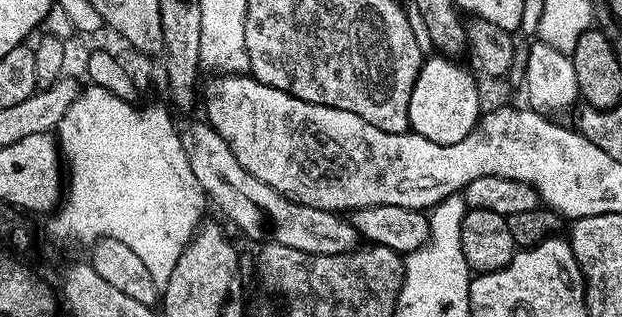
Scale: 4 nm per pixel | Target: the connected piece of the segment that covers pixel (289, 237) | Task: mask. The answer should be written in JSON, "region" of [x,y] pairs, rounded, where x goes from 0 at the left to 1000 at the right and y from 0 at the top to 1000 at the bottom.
{"region":[[[323,385],[305,388],[301,394],[299,413],[291,416],[293,467],[299,473],[302,508],[322,571],[325,599],[331,606],[336,637],[342,650],[346,640],[399,751],[421,754],[420,760],[439,757],[450,773],[463,773],[463,785],[482,785],[489,798],[502,798],[503,804],[545,804],[555,792],[577,789],[576,719],[561,688],[535,666],[474,640],[473,631],[452,615],[444,596],[424,584],[424,571],[418,571],[405,546],[399,546],[399,533],[392,533],[392,521],[386,521],[386,508],[379,508],[370,461],[350,429],[349,413],[338,397],[336,385]]]}

